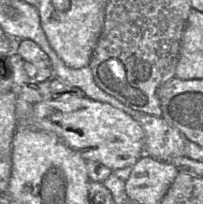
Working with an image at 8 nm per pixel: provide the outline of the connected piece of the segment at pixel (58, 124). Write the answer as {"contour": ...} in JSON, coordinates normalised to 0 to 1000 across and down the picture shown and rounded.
{"contour":[[[429,471],[167,505],[143,588],[99,613],[251,647],[424,789],[488,789],[557,833],[655,814],[709,760],[695,613],[635,559]]]}

